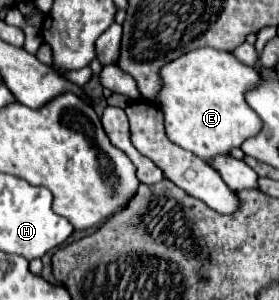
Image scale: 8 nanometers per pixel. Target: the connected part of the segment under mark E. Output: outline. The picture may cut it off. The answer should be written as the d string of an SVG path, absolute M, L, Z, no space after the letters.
M198 48L194 52L188 52L162 68L162 82L164 86L156 98L156 104L166 116L164 126L168 138L184 150L190 150L204 162L210 162L216 156L228 156L232 148L240 148L244 140L256 136L262 130L260 116L246 104L246 92L252 86L258 86L262 82L262 76L254 66L242 64L228 52L220 52L214 48Z

